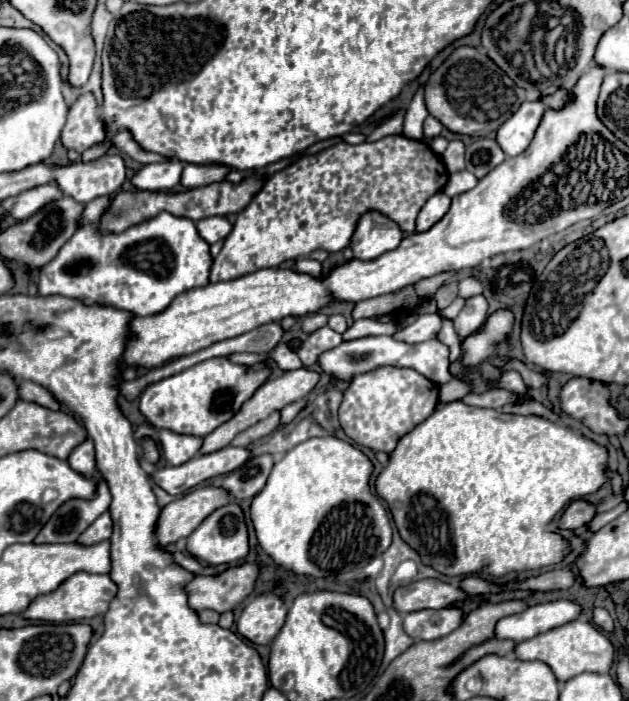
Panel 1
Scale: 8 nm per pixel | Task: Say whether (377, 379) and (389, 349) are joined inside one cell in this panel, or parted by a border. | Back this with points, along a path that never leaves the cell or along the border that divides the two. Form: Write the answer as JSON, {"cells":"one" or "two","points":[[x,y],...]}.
{"cells":"two","points":[[350,381],[360,374],[366,374],[366,372],[372,372],[372,370],[389,365],[396,368],[411,368],[422,375]]}

